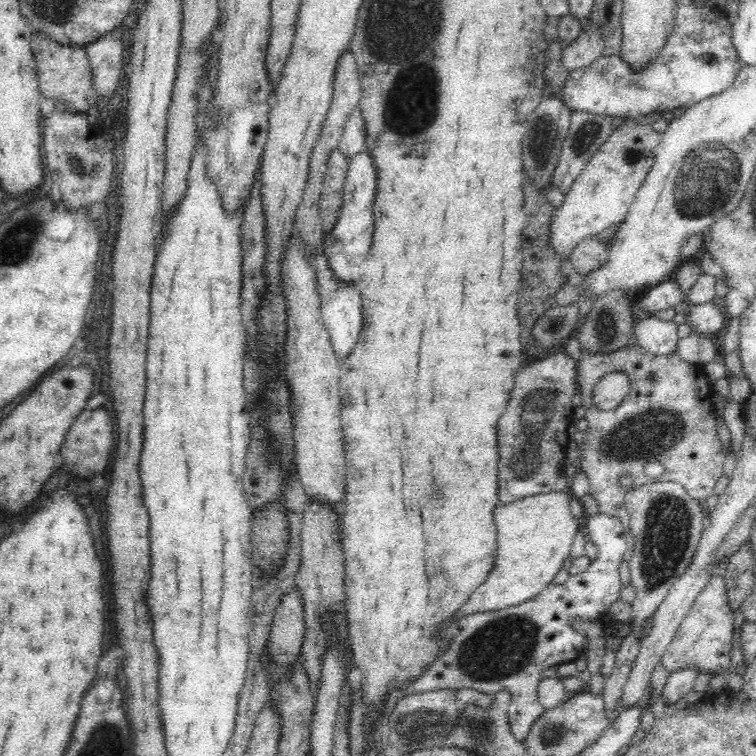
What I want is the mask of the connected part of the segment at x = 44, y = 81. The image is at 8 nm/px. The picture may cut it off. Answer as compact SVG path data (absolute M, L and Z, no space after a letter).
M36 31L31 38L31 49L37 64L39 89L44 97L61 102L70 112L85 113L96 106L97 96L91 83L91 66L84 46L64 46Z

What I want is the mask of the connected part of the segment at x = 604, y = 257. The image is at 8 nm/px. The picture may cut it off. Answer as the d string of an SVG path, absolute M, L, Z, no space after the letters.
M597 235L587 236L572 249L568 260L577 272L586 275L607 262L609 259L608 245Z

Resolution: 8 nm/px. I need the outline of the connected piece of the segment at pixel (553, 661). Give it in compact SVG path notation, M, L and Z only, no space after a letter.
M600 512L587 516L586 528L590 540L597 546L598 555L584 572L570 575L563 584L548 584L538 596L525 603L475 612L444 626L438 635L448 641L448 648L424 668L418 680L402 688L403 696L438 689L472 688L486 694L508 689L511 696L508 722L516 740L524 741L532 722L544 714L545 708L537 697L542 670L584 656L585 638L572 629L572 621L584 617L593 622L607 622L608 609L616 604L621 594L620 563L628 528L620 519Z

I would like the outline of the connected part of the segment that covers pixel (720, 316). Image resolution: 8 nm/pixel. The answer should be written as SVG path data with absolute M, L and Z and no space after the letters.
M719 300L689 306L686 318L693 332L702 337L724 332L729 321Z

